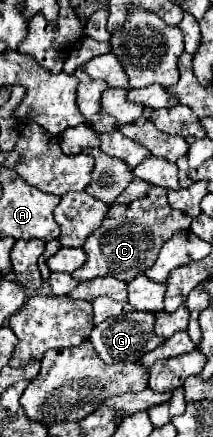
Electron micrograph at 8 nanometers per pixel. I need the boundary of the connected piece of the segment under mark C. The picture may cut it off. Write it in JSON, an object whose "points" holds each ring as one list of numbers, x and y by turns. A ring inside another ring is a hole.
{"points":[[150,187,150,191,142,199,128,205,116,203,106,213,102,225,86,239,82,249,86,251,88,259,80,269,76,269,74,277,80,283,98,275,112,275,120,277,122,281,132,281,132,277,144,273,148,267,154,265,160,247,168,239,172,239,174,233,190,229,190,221,192,217,168,205,164,187]]}

